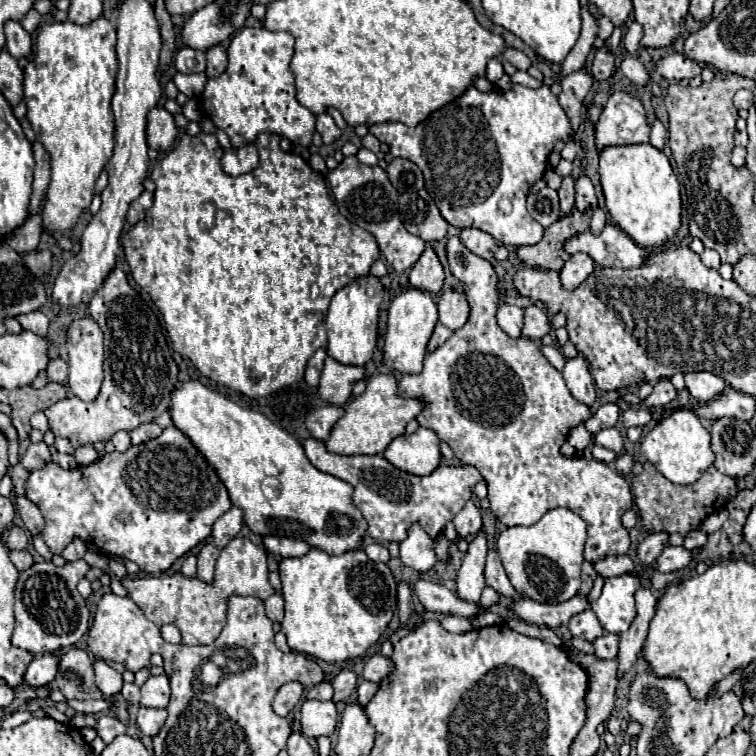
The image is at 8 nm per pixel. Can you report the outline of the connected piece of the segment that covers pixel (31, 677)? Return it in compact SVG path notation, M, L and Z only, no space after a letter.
M44 654L44 656L34 658L24 674L26 684L36 688L36 686L44 686L44 684L52 682L58 672L58 662L60 662L60 656L56 656L56 654Z

